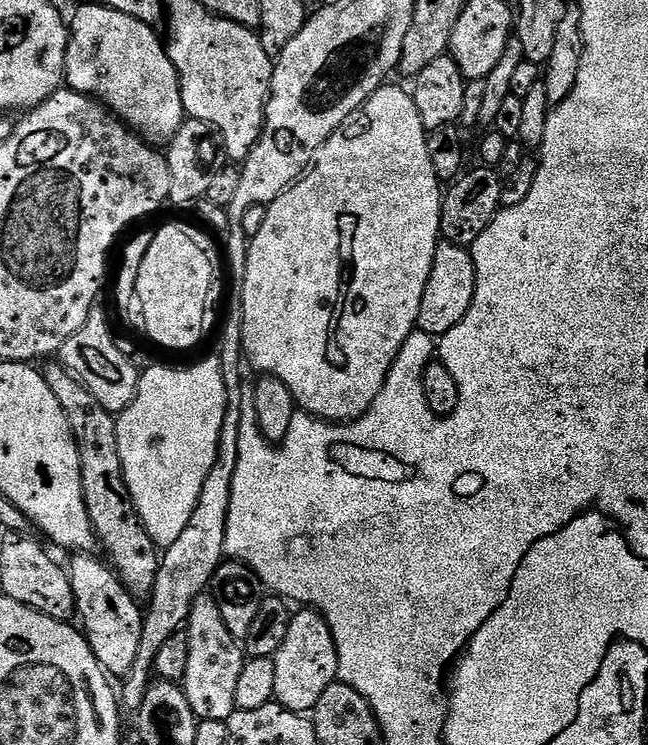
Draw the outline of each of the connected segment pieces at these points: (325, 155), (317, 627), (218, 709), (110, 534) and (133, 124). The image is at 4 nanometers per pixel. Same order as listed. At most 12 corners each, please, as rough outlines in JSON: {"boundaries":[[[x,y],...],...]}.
{"boundaries":[[[385,83],[270,205],[243,355],[351,422],[417,331],[442,181]],[[293,615],[272,657],[274,700],[308,714],[337,683],[328,620]],[[201,594],[182,687],[197,721],[228,721],[246,659]],[[63,363],[46,379],[80,451],[92,526],[127,592],[162,556],[118,454],[117,417]],[[102,2],[70,16],[67,87],[149,142],[184,124],[163,39]]]}

